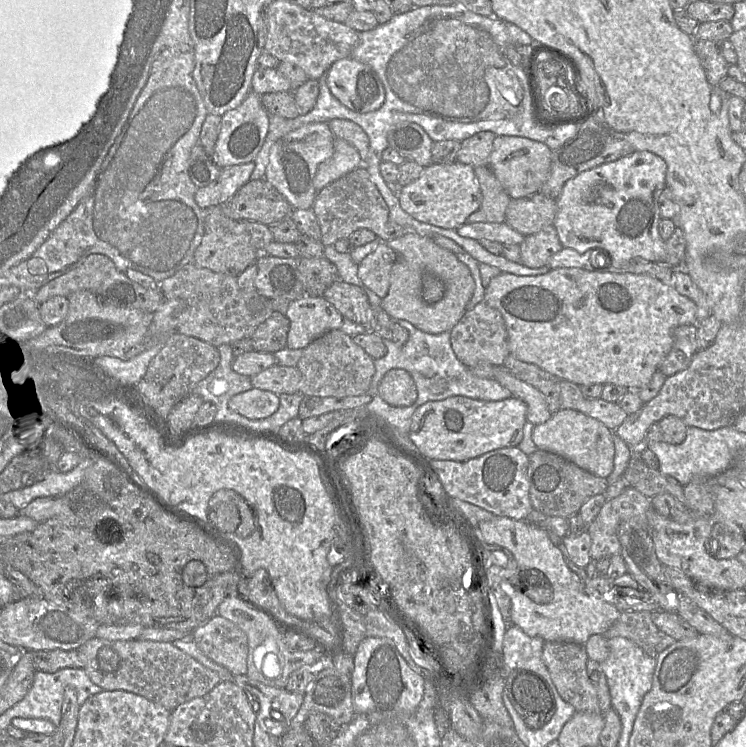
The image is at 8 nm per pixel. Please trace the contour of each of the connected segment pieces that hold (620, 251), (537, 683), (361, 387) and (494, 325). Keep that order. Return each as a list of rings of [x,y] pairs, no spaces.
[[[635,151],[569,179],[556,200],[557,213],[553,222],[562,246],[580,254],[599,249],[610,257],[609,262],[622,265],[629,264],[634,258],[663,263],[666,258],[666,242],[659,235],[658,225],[662,219],[659,197],[666,187],[666,172],[667,164],[661,157],[649,151]]]
[[[512,670],[505,680],[505,691],[525,725],[538,730],[552,719],[556,712],[555,698],[538,674],[525,670]]]
[[[341,329],[330,330],[307,345],[296,367],[302,375],[299,392],[304,396],[347,397],[365,394],[375,373],[374,359]]]
[[[484,300],[465,312],[461,320],[450,331],[450,340],[458,360],[468,368],[472,368],[480,362],[503,366],[510,354],[504,319],[497,309],[491,307]]]

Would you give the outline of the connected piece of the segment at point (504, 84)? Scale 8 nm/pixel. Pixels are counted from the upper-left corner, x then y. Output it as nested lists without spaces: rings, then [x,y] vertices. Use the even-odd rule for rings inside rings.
[[[454,2],[452,5],[448,5],[448,6],[435,5],[435,6],[416,7],[416,8],[413,8],[412,10],[410,10],[406,13],[403,13],[403,14],[394,14],[393,17],[388,22],[386,22],[384,24],[379,24],[377,27],[375,27],[372,30],[365,31],[365,32],[359,32],[358,33],[358,41],[357,41],[356,45],[354,46],[354,48],[352,49],[351,57],[353,59],[361,62],[361,63],[367,64],[370,67],[372,67],[374,69],[374,71],[377,73],[377,75],[379,76],[379,78],[380,78],[380,80],[381,80],[381,82],[384,86],[384,90],[385,90],[385,100],[384,100],[383,104],[381,105],[381,107],[379,109],[375,110],[375,111],[368,112],[368,113],[359,113],[359,112],[356,112],[356,111],[353,111],[353,110],[347,108],[338,99],[336,99],[333,96],[333,94],[331,93],[331,91],[328,88],[328,85],[326,83],[325,74],[322,75],[318,79],[318,81],[319,81],[319,95],[318,95],[316,104],[311,111],[309,111],[306,114],[299,115],[299,116],[297,116],[296,118],[293,118],[293,119],[283,118],[283,117],[279,117],[279,116],[276,116],[276,115],[273,115],[273,114],[269,114],[268,132],[267,132],[266,138],[264,140],[264,143],[263,143],[260,151],[258,152],[257,156],[255,157],[255,159],[253,161],[254,164],[255,164],[255,168],[254,168],[253,172],[251,173],[250,180],[264,179],[266,167],[267,167],[267,164],[268,164],[268,161],[269,161],[270,149],[273,146],[273,144],[277,140],[282,138],[283,136],[285,136],[288,133],[290,133],[290,132],[292,132],[292,131],[294,131],[294,130],[296,130],[296,129],[298,129],[298,128],[306,125],[306,124],[309,124],[309,123],[316,123],[316,122],[328,123],[328,121],[330,121],[332,119],[350,120],[350,121],[356,123],[357,125],[359,125],[363,129],[363,131],[367,134],[367,136],[369,138],[369,152],[368,152],[367,160],[365,161],[365,167],[366,167],[366,169],[367,169],[367,171],[368,171],[368,173],[371,177],[372,182],[376,185],[376,187],[378,188],[380,194],[382,195],[384,201],[386,202],[386,204],[388,206],[390,222],[392,222],[396,225],[402,226],[404,229],[409,230],[409,232],[415,231],[419,235],[427,235],[427,236],[441,235],[441,236],[450,238],[457,245],[462,247],[465,252],[467,252],[474,259],[476,259],[479,263],[497,267],[501,270],[501,272],[504,272],[504,273],[510,273],[510,274],[513,274],[513,275],[516,275],[516,276],[537,276],[537,275],[542,275],[542,274],[547,273],[548,271],[551,270],[551,268],[547,265],[540,267],[540,268],[528,268],[528,267],[522,265],[521,263],[515,263],[515,262],[511,262],[511,261],[507,260],[503,255],[494,255],[494,254],[490,253],[477,240],[470,239],[470,238],[464,238],[464,237],[460,236],[457,233],[457,231],[454,230],[454,229],[440,228],[440,227],[436,227],[436,226],[429,225],[429,224],[426,224],[426,223],[422,223],[422,222],[414,219],[412,216],[410,216],[408,213],[406,213],[402,209],[400,202],[399,202],[398,194],[394,193],[391,190],[389,184],[387,184],[385,182],[385,180],[383,179],[383,177],[380,173],[380,169],[379,169],[380,163],[382,162],[382,152],[384,151],[384,149],[386,149],[389,146],[388,140],[387,140],[388,132],[394,125],[396,125],[397,123],[400,123],[400,122],[414,122],[414,123],[420,125],[424,129],[424,131],[428,134],[428,136],[432,139],[433,142],[440,142],[440,141],[446,141],[446,140],[457,140],[457,141],[462,142],[466,138],[469,138],[469,137],[471,137],[471,136],[473,136],[473,135],[475,135],[479,132],[490,131],[490,132],[493,132],[496,136],[525,137],[525,138],[528,138],[528,139],[531,139],[531,140],[534,140],[534,141],[545,143],[548,136],[551,135],[551,130],[542,128],[541,126],[537,125],[534,122],[534,120],[532,119],[531,107],[530,107],[530,96],[529,96],[526,77],[525,77],[525,74],[522,70],[522,67],[514,66],[510,62],[510,60],[504,55],[504,48],[508,45],[511,45],[511,39],[510,39],[510,37],[507,33],[505,23],[510,23],[510,22],[504,22],[501,19],[499,19],[498,17],[485,17],[485,16],[478,15],[476,13],[469,11],[462,4]]]

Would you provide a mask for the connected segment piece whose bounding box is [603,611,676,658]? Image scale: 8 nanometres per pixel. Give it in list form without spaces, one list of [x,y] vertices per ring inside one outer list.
[[[649,611],[621,613],[603,636],[607,640],[624,637],[634,642],[648,656],[657,658],[676,640],[658,629],[651,619],[651,613]]]

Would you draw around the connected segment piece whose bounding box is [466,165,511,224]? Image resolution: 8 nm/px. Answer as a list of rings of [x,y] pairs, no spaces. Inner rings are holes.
[[[488,165],[474,168],[482,193],[481,205],[466,223],[503,223],[511,200]]]

